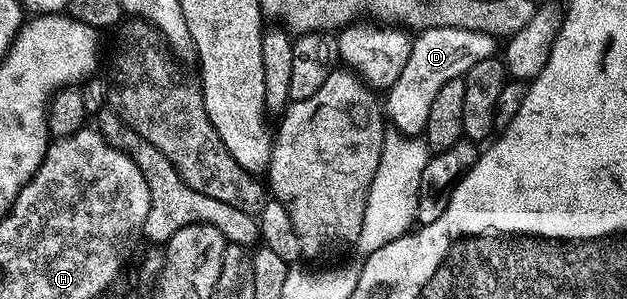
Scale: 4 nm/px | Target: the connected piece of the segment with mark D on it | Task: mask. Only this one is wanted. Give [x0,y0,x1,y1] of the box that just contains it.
[386,27,498,136]

